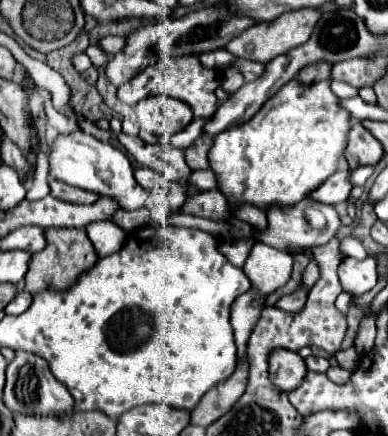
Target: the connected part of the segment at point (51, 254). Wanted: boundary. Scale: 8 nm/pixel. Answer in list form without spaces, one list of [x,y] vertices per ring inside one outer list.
[[[48,228],[46,230],[46,248],[42,252],[36,252],[30,260],[30,270],[26,274],[26,290],[30,294],[38,294],[42,290],[68,290],[82,272],[90,270],[100,258],[88,240],[84,230],[78,228]]]

